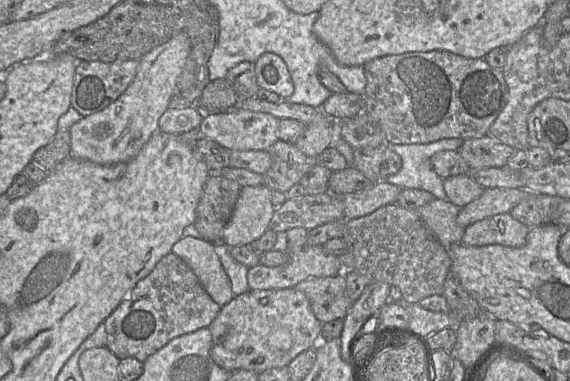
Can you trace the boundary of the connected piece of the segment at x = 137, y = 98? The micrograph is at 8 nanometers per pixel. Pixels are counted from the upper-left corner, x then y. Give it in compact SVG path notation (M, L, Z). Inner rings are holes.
M178 20L178 29L175 30L175 33L173 34L171 39L165 42L164 44L161 44L153 48L151 51L146 53L139 60L140 62L139 70L135 78L133 79L131 84L128 86L128 88L124 91L124 93L122 93L122 95L120 95L120 97L116 101L114 101L113 103L111 103L110 105L108 105L106 108L104 108L103 110L99 112L96 112L89 116L82 117L81 120L77 121L75 124L73 124L70 127L69 129L71 134L70 157L79 159L79 160L90 161L100 165L112 165L112 164L124 163L135 158L139 154L139 152L142 150L142 148L146 145L146 143L149 141L151 136L155 134L157 131L159 131L159 119L163 115L163 113L169 108L168 106L175 92L175 86L176 86L177 80L184 69L187 57L189 55L189 51L190 51L190 39L185 30L179 29L179 20Z

